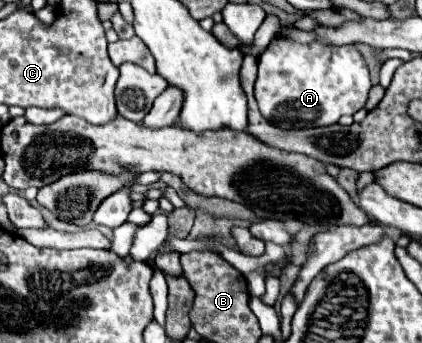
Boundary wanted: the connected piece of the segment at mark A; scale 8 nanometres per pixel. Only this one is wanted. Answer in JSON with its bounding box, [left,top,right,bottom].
[254,36,372,130]

